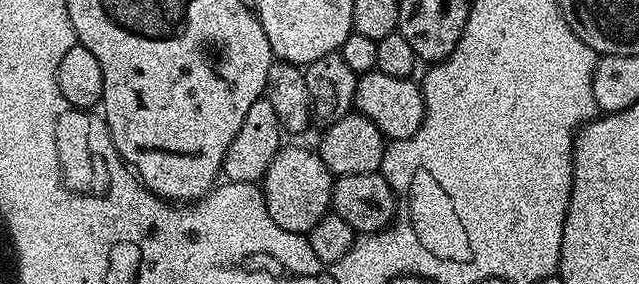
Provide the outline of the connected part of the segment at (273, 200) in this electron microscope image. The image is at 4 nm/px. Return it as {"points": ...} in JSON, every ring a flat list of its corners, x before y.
{"points":[[280,145,277,156,273,156,273,164,261,179,261,189,265,196,265,208,269,208,269,216,281,224,285,232,297,232,306,236,331,210,331,193,335,183,329,168,321,160,314,149,306,150,303,146]]}

